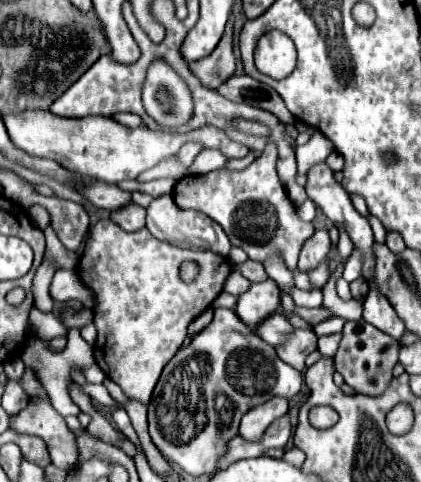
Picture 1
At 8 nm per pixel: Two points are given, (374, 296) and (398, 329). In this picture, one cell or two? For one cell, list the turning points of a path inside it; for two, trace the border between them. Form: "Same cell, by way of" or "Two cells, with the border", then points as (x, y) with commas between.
Same cell, by way of (379, 321), (394, 332)

